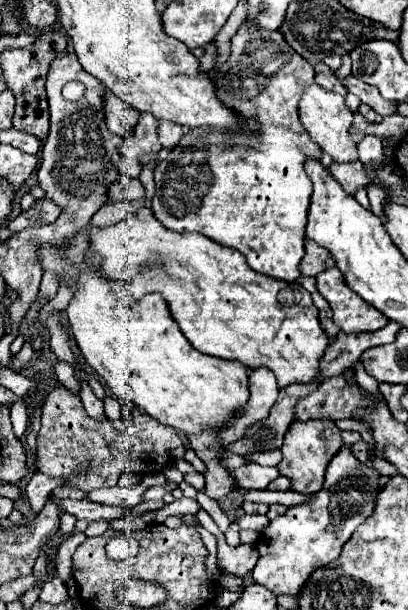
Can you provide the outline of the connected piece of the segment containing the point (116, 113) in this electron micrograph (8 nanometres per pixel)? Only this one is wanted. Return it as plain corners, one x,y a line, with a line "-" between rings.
106,92
104,94
104,116
106,116
106,126
110,132
118,134
124,138
124,134
128,134
128,130
132,130
132,126
136,126
138,122
138,110
132,110
130,106
124,106
124,102
120,102
120,98
116,98
116,94

